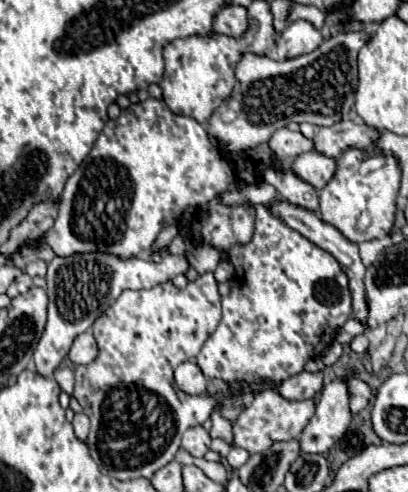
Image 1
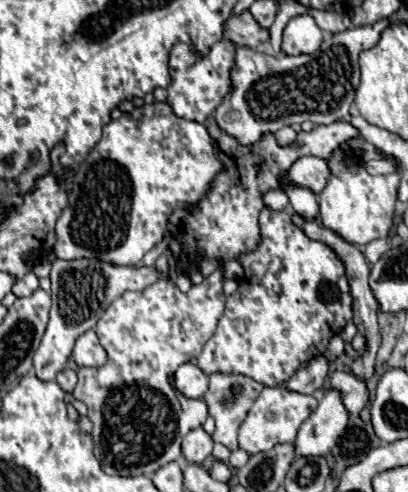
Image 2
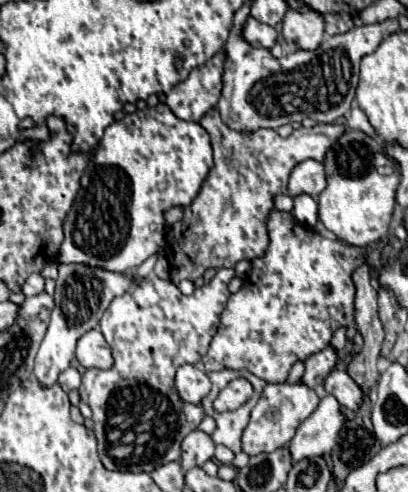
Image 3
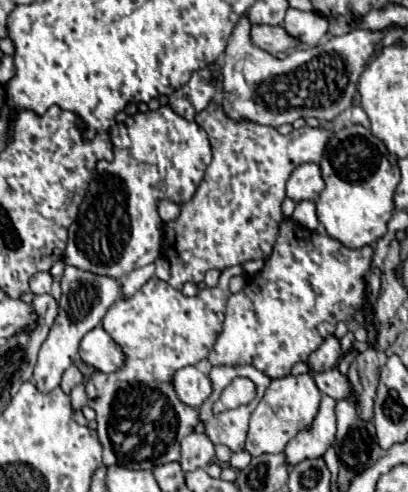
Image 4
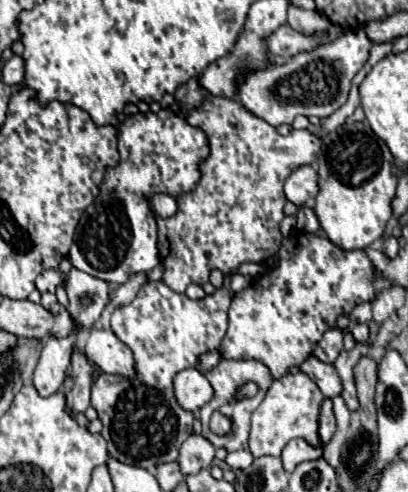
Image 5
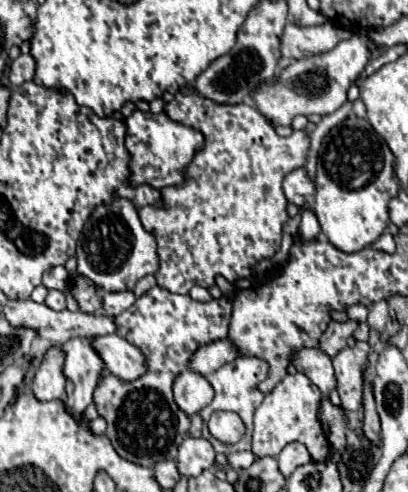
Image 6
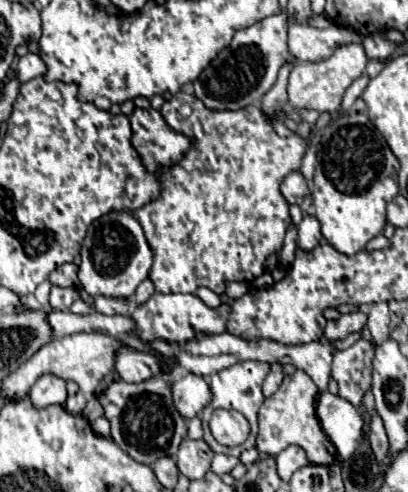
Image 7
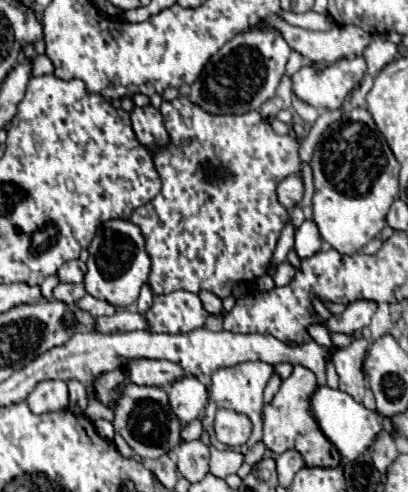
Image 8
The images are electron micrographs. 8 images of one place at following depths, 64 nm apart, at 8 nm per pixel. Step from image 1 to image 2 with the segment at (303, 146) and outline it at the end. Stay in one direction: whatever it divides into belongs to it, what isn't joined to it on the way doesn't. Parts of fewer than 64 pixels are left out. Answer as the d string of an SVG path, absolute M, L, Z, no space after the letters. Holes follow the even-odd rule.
M290 126L280 128L274 136L276 136L276 142L278 142L280 146L290 146L290 144L296 140L296 132L294 132Z

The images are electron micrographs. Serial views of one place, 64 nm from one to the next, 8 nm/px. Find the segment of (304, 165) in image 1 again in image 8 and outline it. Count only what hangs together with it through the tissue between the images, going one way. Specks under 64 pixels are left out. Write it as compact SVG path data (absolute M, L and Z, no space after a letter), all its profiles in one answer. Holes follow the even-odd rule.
M298 174L288 176L288 178L284 178L284 180L278 184L278 200L280 200L288 210L292 210L294 206L300 204L302 194L304 194L304 184L302 184L302 178L300 178Z

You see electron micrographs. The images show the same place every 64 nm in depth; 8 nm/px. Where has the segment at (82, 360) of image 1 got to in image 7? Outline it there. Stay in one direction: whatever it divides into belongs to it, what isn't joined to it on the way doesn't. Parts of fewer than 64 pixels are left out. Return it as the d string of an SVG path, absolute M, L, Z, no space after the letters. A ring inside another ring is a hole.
M120 346L114 354L114 370L124 382L142 382L162 372L160 360L144 350Z

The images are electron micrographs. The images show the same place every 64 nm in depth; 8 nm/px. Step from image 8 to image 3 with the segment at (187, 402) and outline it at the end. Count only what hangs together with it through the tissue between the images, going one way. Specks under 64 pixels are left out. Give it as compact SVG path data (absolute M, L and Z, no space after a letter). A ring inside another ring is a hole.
M180 366L176 372L176 390L184 402L200 404L200 400L208 394L210 380L206 372L202 372L196 366Z

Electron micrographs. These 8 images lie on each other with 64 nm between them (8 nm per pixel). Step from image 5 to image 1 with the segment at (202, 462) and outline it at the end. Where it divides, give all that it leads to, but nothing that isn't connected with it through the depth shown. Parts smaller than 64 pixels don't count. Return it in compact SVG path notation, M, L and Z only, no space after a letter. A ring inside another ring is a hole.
M192 426L182 436L182 448L192 456L202 458L210 450L210 434L202 426Z

